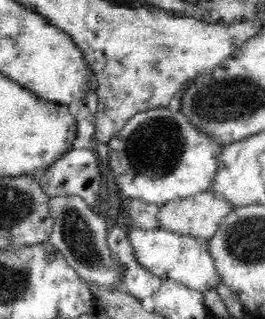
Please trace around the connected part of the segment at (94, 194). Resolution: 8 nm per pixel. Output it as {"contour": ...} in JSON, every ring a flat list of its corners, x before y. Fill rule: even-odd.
{"contour":[[71,147,46,167,45,174,39,179,40,186,48,196,77,194,97,208,101,187,99,165,100,158,95,149]]}

